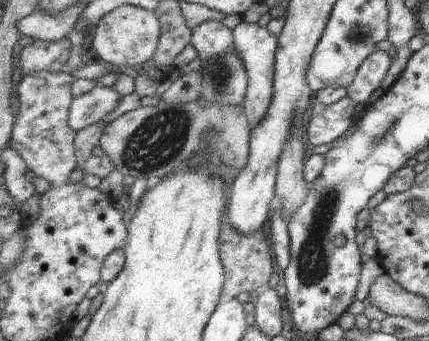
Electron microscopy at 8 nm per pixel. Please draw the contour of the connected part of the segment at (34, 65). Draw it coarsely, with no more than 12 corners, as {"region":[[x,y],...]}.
{"region":[[68,37],[36,39],[18,57],[21,79],[59,73],[71,57]]}

